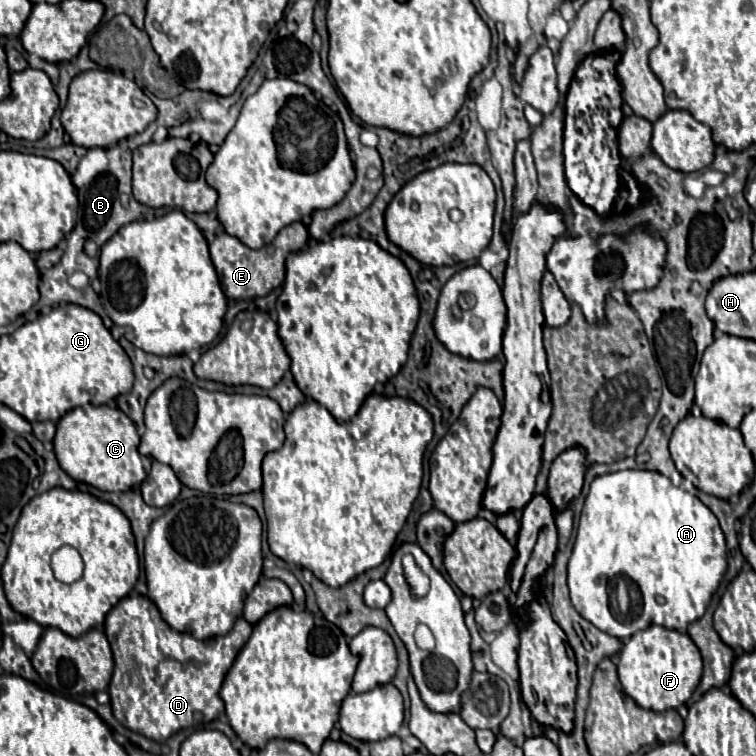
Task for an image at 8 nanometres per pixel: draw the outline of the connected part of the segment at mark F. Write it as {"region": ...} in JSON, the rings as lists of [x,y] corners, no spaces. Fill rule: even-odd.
{"region":[[[649,626],[633,634],[619,654],[619,680],[627,696],[641,708],[663,712],[685,704],[701,678],[701,654],[687,634],[665,626]]]}

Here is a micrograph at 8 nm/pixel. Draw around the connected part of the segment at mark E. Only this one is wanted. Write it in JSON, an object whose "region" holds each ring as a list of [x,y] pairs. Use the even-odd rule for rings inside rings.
{"region":[[[293,222],[293,224],[285,226],[283,230],[279,230],[279,234],[273,238],[271,244],[267,244],[259,250],[247,248],[239,238],[235,238],[227,232],[217,234],[217,238],[209,244],[209,252],[211,252],[211,260],[215,264],[215,270],[217,270],[225,296],[233,298],[233,300],[257,298],[257,296],[265,296],[273,288],[281,286],[281,282],[285,280],[287,254],[303,250],[307,246],[307,240],[309,240],[309,232],[301,222]]]}

